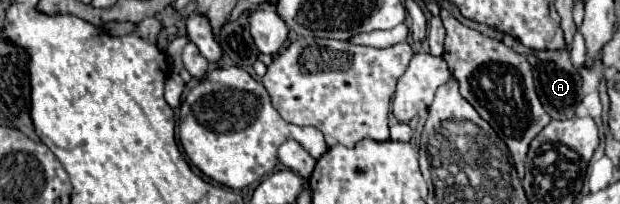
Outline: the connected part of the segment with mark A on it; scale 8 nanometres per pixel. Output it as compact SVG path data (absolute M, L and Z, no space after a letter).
M516 41L512 45L512 49L516 53L520 53L520 55L524 55L526 61L536 71L534 83L536 83L536 91L538 91L540 103L542 103L542 107L546 107L546 113L550 113L554 119L572 117L574 109L582 101L584 93L582 93L582 77L580 77L578 69L572 65L568 49L562 49L562 51L532 51L532 49L522 47L520 41Z

